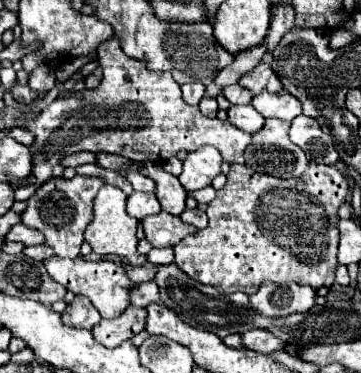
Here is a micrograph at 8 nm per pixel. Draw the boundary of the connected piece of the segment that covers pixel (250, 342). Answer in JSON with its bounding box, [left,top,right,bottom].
[243,329,285,353]

